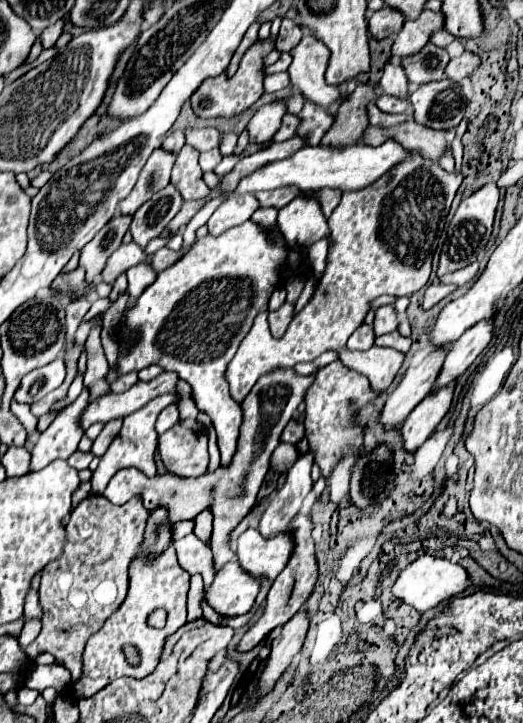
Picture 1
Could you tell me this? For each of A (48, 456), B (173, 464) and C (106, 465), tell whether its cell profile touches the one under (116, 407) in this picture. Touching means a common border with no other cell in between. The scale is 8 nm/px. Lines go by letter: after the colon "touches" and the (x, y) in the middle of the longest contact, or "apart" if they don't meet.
A: touches (81, 414)
B: apart
C: touches (147, 402)

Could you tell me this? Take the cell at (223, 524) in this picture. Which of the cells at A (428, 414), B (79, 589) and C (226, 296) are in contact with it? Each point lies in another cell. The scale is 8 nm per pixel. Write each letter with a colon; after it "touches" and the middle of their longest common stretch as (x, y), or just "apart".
A: apart
B: touches (127, 502)
C: touches (237, 438)

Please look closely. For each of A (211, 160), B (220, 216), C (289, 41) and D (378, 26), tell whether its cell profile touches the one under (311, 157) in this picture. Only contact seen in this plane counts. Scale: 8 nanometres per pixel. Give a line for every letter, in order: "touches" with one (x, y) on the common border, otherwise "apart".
A: apart
B: touches (244, 193)
C: apart
D: apart

